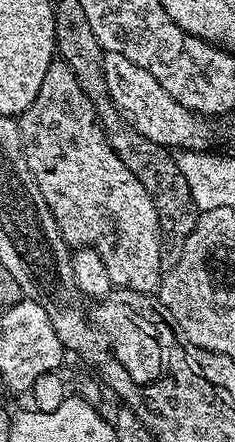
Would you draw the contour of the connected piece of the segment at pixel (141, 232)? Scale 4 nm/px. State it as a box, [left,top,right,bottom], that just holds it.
[17,60,165,294]

